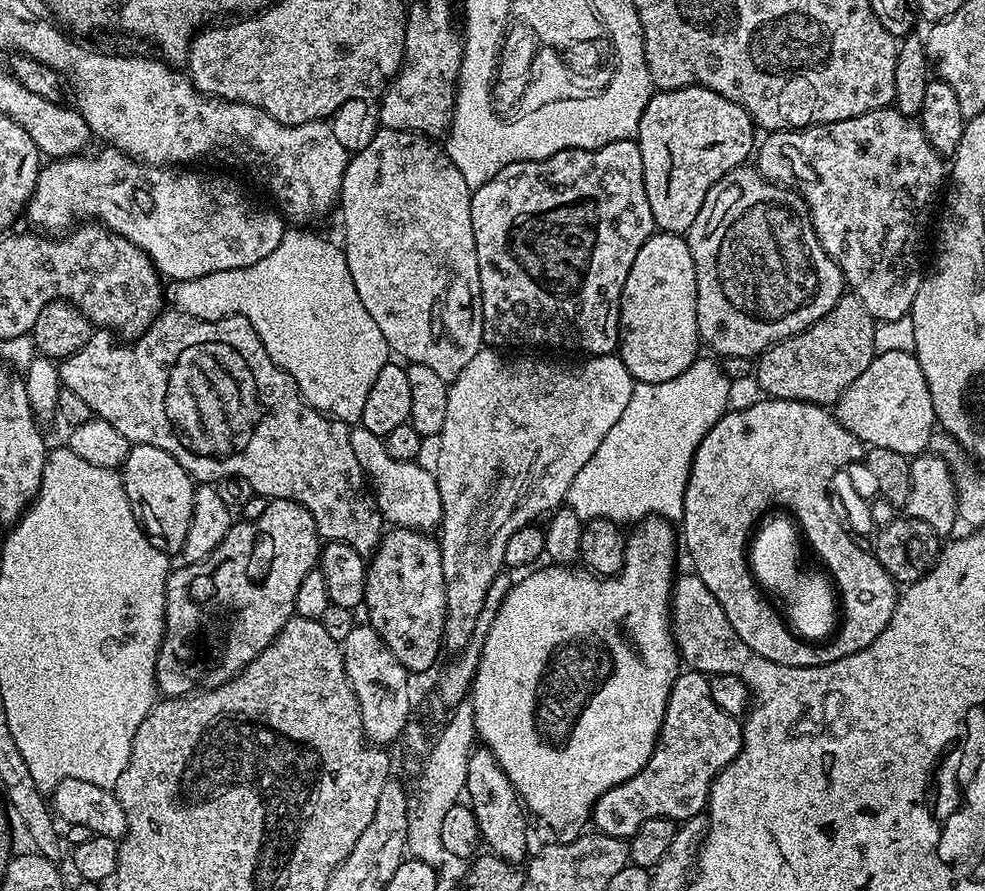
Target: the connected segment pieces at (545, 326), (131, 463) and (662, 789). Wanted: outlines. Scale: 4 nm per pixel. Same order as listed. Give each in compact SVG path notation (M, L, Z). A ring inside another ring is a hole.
M635 139L610 142L601 148L562 150L545 160L523 160L508 164L490 182L475 189L470 206L470 222L474 226L474 242L478 254L478 278L480 279L480 301L484 315L484 342L496 350L504 350L506 340L514 342L514 350L525 344L532 348L577 348L588 356L611 356L620 342L620 299L626 286L626 274L638 250L654 234L656 223L650 214L650 202L646 198L646 186L642 174L642 154Z
M134 444L129 447L128 457L122 466L122 479L128 501L138 506L138 519L152 545L163 552L179 554L194 514L197 485L190 473L166 454L166 450L158 450L158 446L149 444Z
M693 670L681 671L677 676L674 686L670 690L670 698L666 702L666 714L662 718L656 745L646 766L642 766L642 770L638 770L638 774L634 774L634 778L606 790L606 794L602 794L602 798L598 798L598 802L592 808L591 819L595 831L621 838L631 838L638 830L638 826L642 826L642 822L646 822L650 818L664 816L668 820L683 822L692 816L701 815L707 809L708 795L712 789L714 778L725 766L734 762L744 741L741 721L735 716L718 710L714 698L710 698L708 681L709 677L703 672Z

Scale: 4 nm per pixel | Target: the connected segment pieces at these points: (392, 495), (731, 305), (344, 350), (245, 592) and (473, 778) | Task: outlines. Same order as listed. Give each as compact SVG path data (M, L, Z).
M363 426L351 429L350 446L354 450L354 458L358 458L367 479L374 485L376 504L389 525L432 530L443 521L444 511L438 482L429 469L427 472L416 460L396 460L388 452L387 443Z
M741 166L727 172L706 194L706 202L702 202L702 210L698 210L698 218L694 218L694 226L690 226L686 233L686 239L690 246L690 258L694 258L694 274L696 275L696 330L701 341L704 340L720 352L721 357L725 356L750 356L759 357L761 352L766 351L772 344L779 340L790 338L802 330L806 330L814 322L818 322L830 310L840 297L845 295L846 285L842 270L826 254L822 242L812 225L812 216L808 213L808 205L805 204L803 196L799 191L787 192L783 183L768 180L762 173L752 166Z
M288 230L285 231L282 242L278 242L278 246L274 246L274 250L270 250L270 254L266 254L266 258L254 262L254 266L246 266L238 270L222 270L214 274L206 274L197 280L178 280L171 287L167 289L167 299L171 303L173 300L176 303L173 305L179 311L190 314L199 320L222 320L224 317L233 314L245 316L254 326L258 338L262 338L262 346L266 346L266 354L270 354L270 358L278 367L289 372L294 378L298 390L303 394L304 401L311 408L317 408L325 416L330 416L333 420L340 420L349 426L360 424L362 409L366 407L366 397L370 395L370 386L374 386L374 378L378 378L382 366L390 363L390 349L386 338L382 338L382 330L378 330L378 322L374 322L374 318L370 318L370 314L366 314L366 306L362 306L362 298L358 298L358 290L354 290L354 278L350 278L344 249L339 243L331 244L330 241L323 240L322 237L315 236L312 232L292 232L292 230Z
M268 500L266 510L258 514L258 518L247 522L233 523L232 528L226 534L226 538L206 559L197 564L184 564L180 569L169 571L168 585L164 591L164 637L160 643L160 651L156 653L156 687L165 697L175 698L195 694L209 688L221 688L226 682L234 679L258 654L262 654L276 641L276 635L286 626L286 622L294 615L298 588L302 586L302 578L310 574L317 567L320 559L322 541L316 530L314 518L302 505L293 500Z
M480 746L471 753L465 789L467 803L474 810L474 818L478 818L478 830L487 851L491 855L501 856L510 864L519 865L529 855L529 817L515 786L510 782L510 778L506 778L498 764L498 758L489 748Z

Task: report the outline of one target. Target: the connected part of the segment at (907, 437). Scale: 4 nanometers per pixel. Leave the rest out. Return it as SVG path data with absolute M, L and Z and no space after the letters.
M890 350L877 354L862 370L862 375L854 378L854 382L844 395L840 397L834 408L834 415L846 430L873 448L894 450L898 454L915 458L925 451L924 448L932 440L932 427L937 427L938 421L934 414L934 402L930 398L930 390L926 386L926 374L922 374L922 366L915 354L902 350Z

